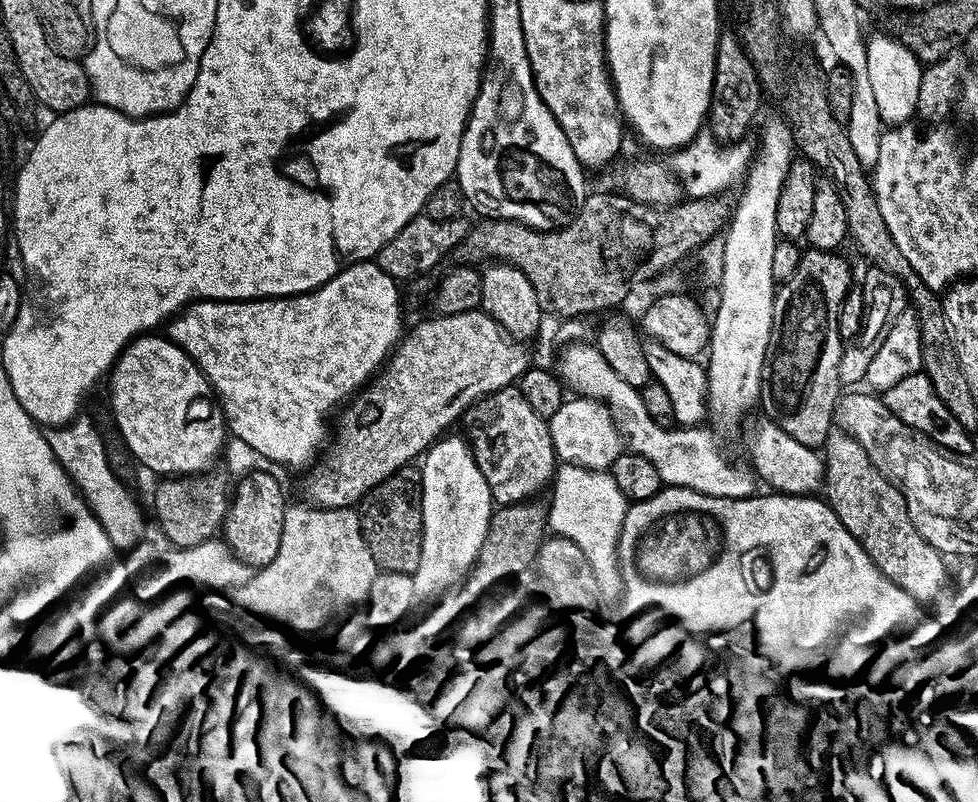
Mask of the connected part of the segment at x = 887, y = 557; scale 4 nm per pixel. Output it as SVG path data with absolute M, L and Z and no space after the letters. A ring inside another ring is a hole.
M833 427L829 432L822 446L822 455L824 457L822 492L834 514L838 514L838 522L842 522L842 526L846 526L850 534L854 534L862 550L866 550L866 554L883 576L890 578L902 590L906 590L906 594L910 594L917 604L927 606L929 609L932 607L936 611L934 619L937 624L947 626L954 623L960 616L960 608L955 604L956 596L952 593L951 582L948 581L948 568L944 565L945 557L934 546L930 546L930 542L926 542L922 534L918 534L914 522L910 522L899 488L879 472L874 462L870 462L866 450L862 450L862 446L852 437L852 433L845 432L843 427Z

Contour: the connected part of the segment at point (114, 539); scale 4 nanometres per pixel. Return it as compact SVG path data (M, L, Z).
M77 418L63 428L53 428L47 433L50 450L54 450L54 458L66 470L72 479L80 497L88 503L88 509L98 518L102 530L106 530L106 538L121 553L128 553L143 537L146 525L145 509L141 507L139 499L119 480L117 469L110 459L108 448L100 437L100 432L85 418Z

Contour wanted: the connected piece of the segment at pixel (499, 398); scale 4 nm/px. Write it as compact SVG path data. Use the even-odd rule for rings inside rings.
M519 387L503 388L468 405L462 417L463 424L462 432L472 450L474 462L478 470L482 470L482 478L486 478L497 505L531 500L553 483L558 459L548 421L534 414L534 406L526 402Z

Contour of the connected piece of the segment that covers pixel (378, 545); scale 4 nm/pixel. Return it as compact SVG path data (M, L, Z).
M412 466L401 468L396 475L379 484L377 488L370 488L362 501L358 515L360 529L366 538L366 546L377 567L385 572L415 574L418 570L418 562L422 558L422 534L424 533L422 530L422 486L419 471Z

